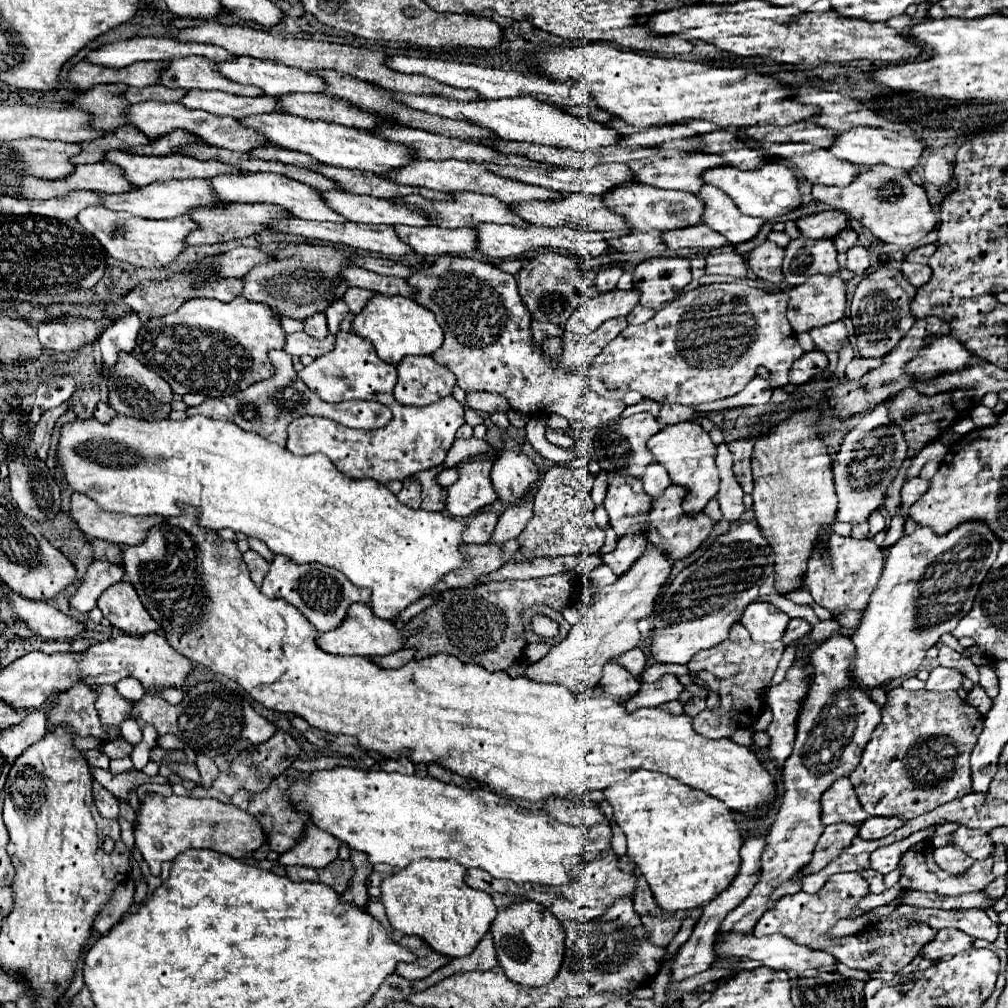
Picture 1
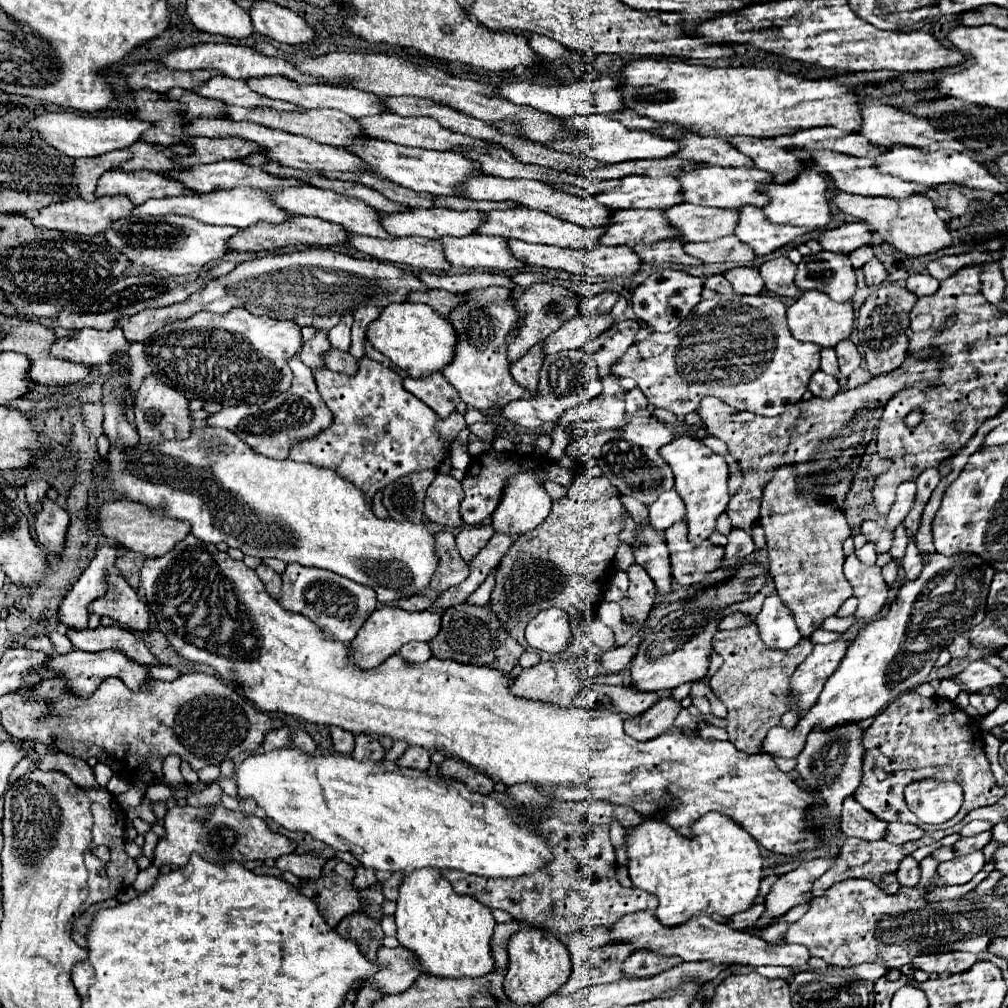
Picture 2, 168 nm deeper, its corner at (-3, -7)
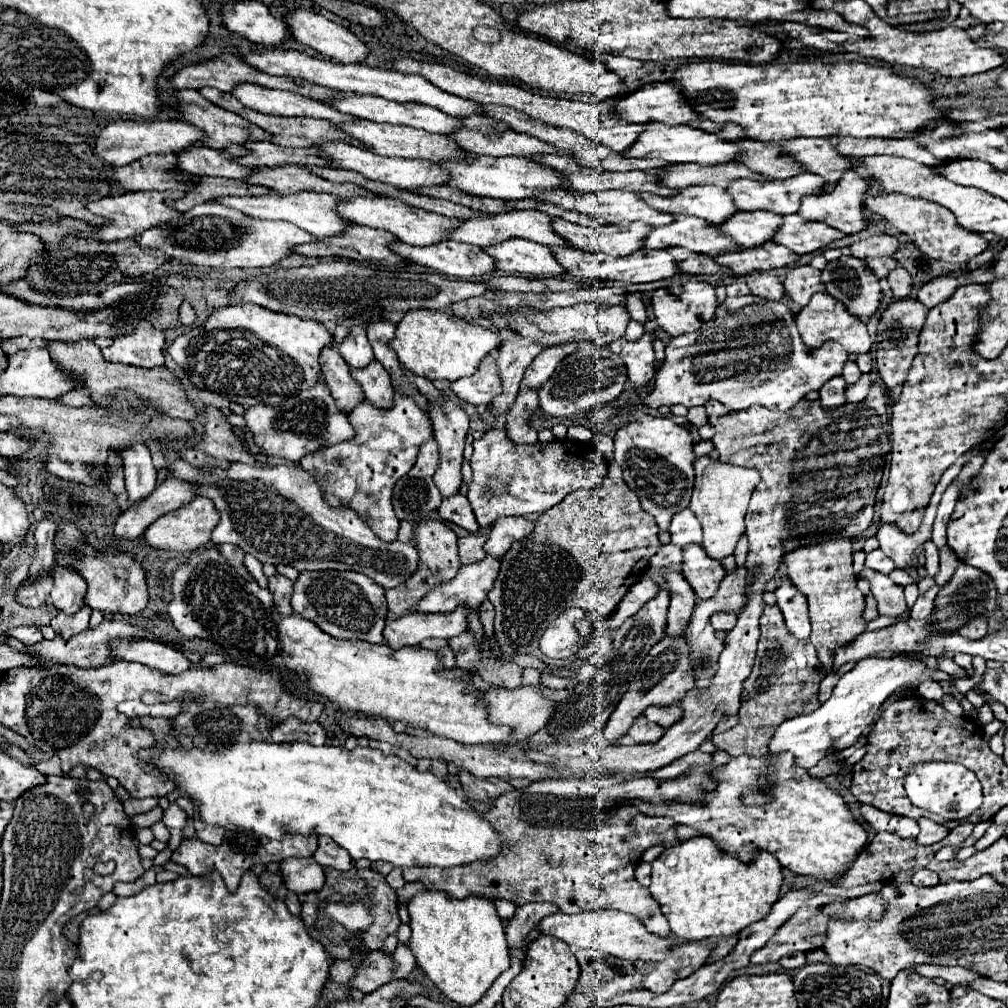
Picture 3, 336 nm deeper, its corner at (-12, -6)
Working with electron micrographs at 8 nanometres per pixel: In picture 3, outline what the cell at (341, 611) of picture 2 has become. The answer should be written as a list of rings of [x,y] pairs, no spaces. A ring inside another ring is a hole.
[[[305,571],[295,581],[291,607],[301,617],[313,621],[335,639],[381,643],[387,619],[385,589],[363,573],[355,571]]]

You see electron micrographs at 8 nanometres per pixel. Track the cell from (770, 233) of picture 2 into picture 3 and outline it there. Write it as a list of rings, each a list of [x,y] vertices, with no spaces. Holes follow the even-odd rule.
[[[785,215],[785,229],[781,229],[781,237],[777,237],[775,243],[793,249],[797,255],[805,255],[821,251],[841,237],[845,237],[845,233],[825,223],[813,223],[801,215]]]

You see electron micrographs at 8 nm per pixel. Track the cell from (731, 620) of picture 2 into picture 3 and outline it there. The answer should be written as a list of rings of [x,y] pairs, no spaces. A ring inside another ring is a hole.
[[[717,612],[711,616],[711,624],[716,630],[729,632],[737,623],[737,616],[732,613]]]

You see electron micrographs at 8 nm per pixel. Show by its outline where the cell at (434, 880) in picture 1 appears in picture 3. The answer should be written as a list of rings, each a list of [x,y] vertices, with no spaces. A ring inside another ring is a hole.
[[[423,891],[409,901],[407,909],[413,931],[409,947],[419,967],[449,1001],[459,1007],[479,1003],[493,981],[509,969],[509,945],[493,901],[475,895],[453,899],[441,891]]]

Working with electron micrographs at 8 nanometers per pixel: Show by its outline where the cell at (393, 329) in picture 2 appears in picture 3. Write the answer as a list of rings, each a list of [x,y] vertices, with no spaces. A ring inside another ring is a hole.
[[[415,309],[407,311],[395,331],[391,349],[397,353],[401,365],[415,375],[427,377],[429,381],[457,381],[459,377],[473,375],[481,365],[481,359],[501,347],[499,333],[485,329],[473,321],[461,321],[459,317],[443,311]]]

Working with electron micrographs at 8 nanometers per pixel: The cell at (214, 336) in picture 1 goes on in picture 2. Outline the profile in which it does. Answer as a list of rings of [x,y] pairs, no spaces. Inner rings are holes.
[[[232,308],[226,314],[202,312],[188,320],[176,320],[162,326],[146,342],[146,358],[152,374],[180,390],[188,400],[212,400],[222,406],[262,404],[268,398],[288,390],[292,372],[286,360],[302,346],[296,322],[282,322],[268,316],[252,316],[244,308]]]

